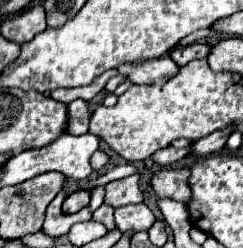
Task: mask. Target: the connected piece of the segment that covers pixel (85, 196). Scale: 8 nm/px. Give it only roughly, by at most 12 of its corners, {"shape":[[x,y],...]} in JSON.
{"shape":[[94,188],[76,190],[64,200],[66,214],[90,204]]}

